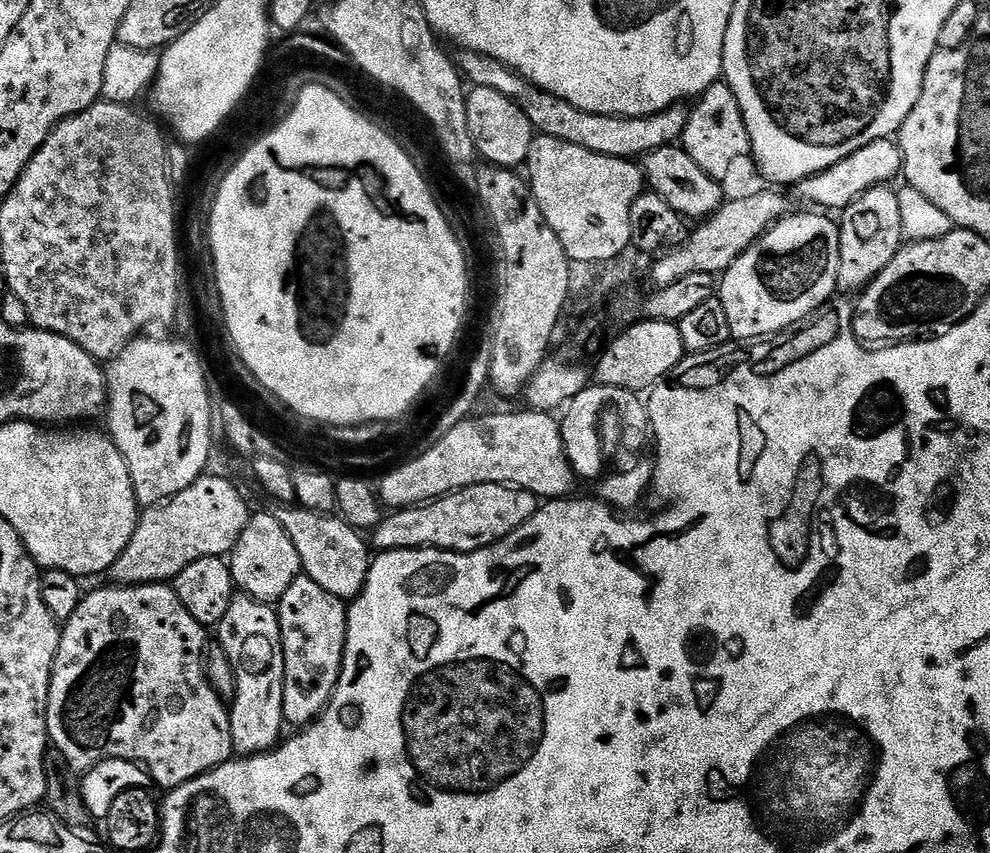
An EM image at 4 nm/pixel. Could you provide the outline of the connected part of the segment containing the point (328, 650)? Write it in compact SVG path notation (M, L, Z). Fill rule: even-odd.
M301 574L290 590L282 594L278 615L286 662L286 686L282 690L284 718L289 725L307 726L328 707L338 686L348 637L348 610L345 601Z

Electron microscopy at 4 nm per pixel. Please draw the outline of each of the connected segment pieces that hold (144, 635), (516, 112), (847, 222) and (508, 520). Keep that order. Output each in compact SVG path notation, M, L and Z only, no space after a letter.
M134 584L131 586L111 586L100 588L81 599L78 610L63 625L60 633L60 645L56 661L52 667L50 698L48 699L48 739L66 758L69 769L84 774L106 759L126 759L136 761L147 769L151 783L160 790L171 790L196 779L203 772L211 772L233 759L232 739L230 738L229 705L216 693L214 685L208 681L208 672L204 669L204 632L205 625L200 624L182 606L176 597L175 587L162 584Z
M473 87L467 98L466 122L470 122L470 134L476 143L477 153L485 156L489 165L519 169L532 149L534 129L530 118L526 118L526 114L522 114L522 110L506 98L506 94L498 94L498 90Z
M881 186L866 190L850 207L843 209L839 217L840 257L838 258L837 289L844 294L859 294L868 283L898 254L904 240L902 213L898 207L898 191L892 186Z
M479 484L462 488L423 506L393 511L381 519L374 530L377 549L392 552L396 548L442 548L446 552L473 552L506 538L531 518L538 498L524 488L506 484Z

